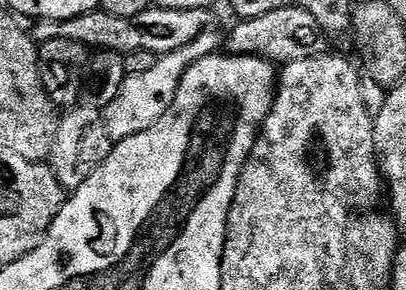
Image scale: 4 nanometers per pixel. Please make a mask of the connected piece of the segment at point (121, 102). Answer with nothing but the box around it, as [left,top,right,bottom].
[102,27,221,142]

